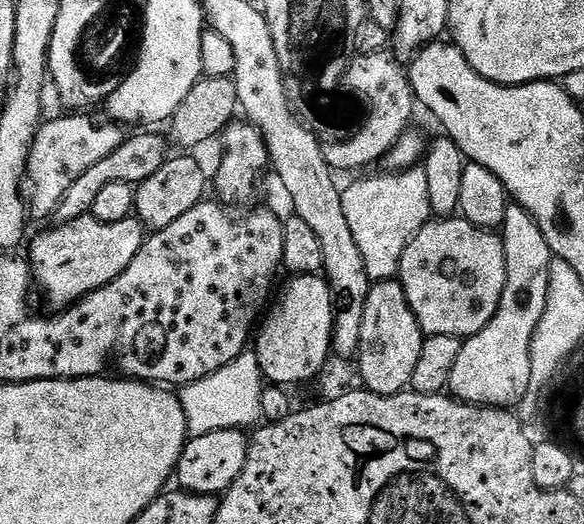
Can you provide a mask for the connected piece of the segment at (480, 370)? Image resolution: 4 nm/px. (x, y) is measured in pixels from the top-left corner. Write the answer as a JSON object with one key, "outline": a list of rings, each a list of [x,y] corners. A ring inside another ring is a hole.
{"outline":[[[510,204],[500,230],[507,259],[507,279],[499,307],[483,331],[462,344],[455,371],[451,371],[448,392],[467,405],[512,410],[527,395],[531,375],[531,339],[547,307],[549,265],[553,262],[551,247],[539,231],[539,223],[522,205]]]}

